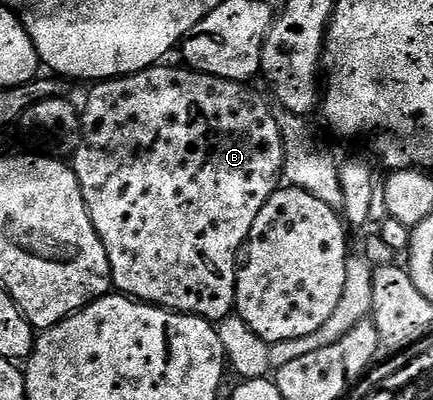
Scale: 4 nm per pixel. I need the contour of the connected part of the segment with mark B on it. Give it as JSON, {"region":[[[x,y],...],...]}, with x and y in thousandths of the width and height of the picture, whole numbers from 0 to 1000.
{"region":[[[360,165],[337,170],[333,180],[309,180],[305,190],[277,190],[263,200],[240,200],[222,208],[219,220],[210,230],[210,243],[201,250],[201,273],[187,280],[187,338],[178,353],[178,368],[171,373],[169,418],[182,463],[192,478],[192,493],[201,508],[201,523],[210,538],[215,565],[224,575],[224,585],[233,595],[233,605],[247,628],[247,643],[256,658],[256,705],[268,733],[303,743],[335,760],[358,760],[365,770],[386,770],[395,780],[423,780],[430,790],[460,790],[469,800],[490,805],[513,805],[527,790],[543,780],[543,693],[547,688],[547,650],[543,660],[543,638],[554,638],[557,623],[580,598],[580,578],[584,575],[584,555],[594,545],[594,535],[603,535],[603,515],[612,515],[612,505],[621,505],[621,495],[647,468],[649,443],[654,435],[654,370],[649,350],[649,328],[640,325],[637,300],[626,283],[626,260],[607,253],[594,233],[580,223],[568,208],[547,200],[513,200],[499,190],[485,190],[471,180],[453,180],[430,165],[411,165],[413,170],[376,170],[379,165]]]}

